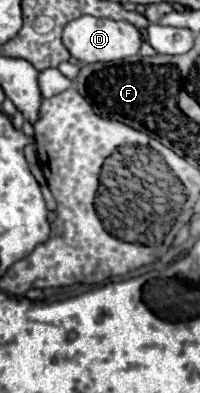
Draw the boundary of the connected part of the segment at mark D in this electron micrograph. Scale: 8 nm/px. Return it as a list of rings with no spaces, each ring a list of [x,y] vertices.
[[[80,16],[64,26],[62,44],[70,52],[72,58],[78,62],[108,62],[108,60],[122,60],[128,56],[138,54],[140,50],[140,30],[128,22],[116,22],[110,18],[94,18],[94,16]]]

